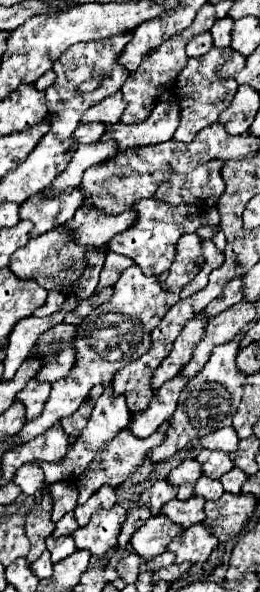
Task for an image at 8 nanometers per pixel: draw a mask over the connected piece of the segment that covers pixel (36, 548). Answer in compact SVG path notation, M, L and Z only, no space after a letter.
M44 494L42 502L28 514L24 530L30 540L30 554L26 556L26 562L32 564L46 550L44 540L54 530L54 522L50 522L50 496L48 494Z

